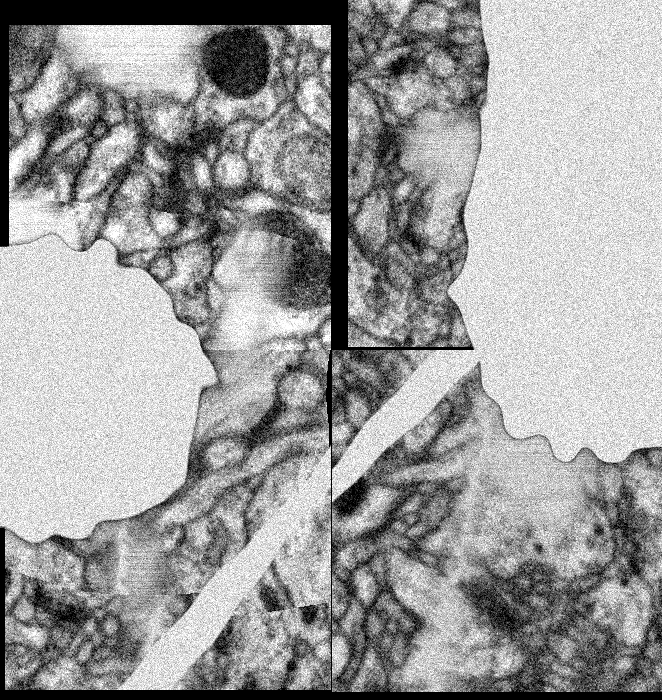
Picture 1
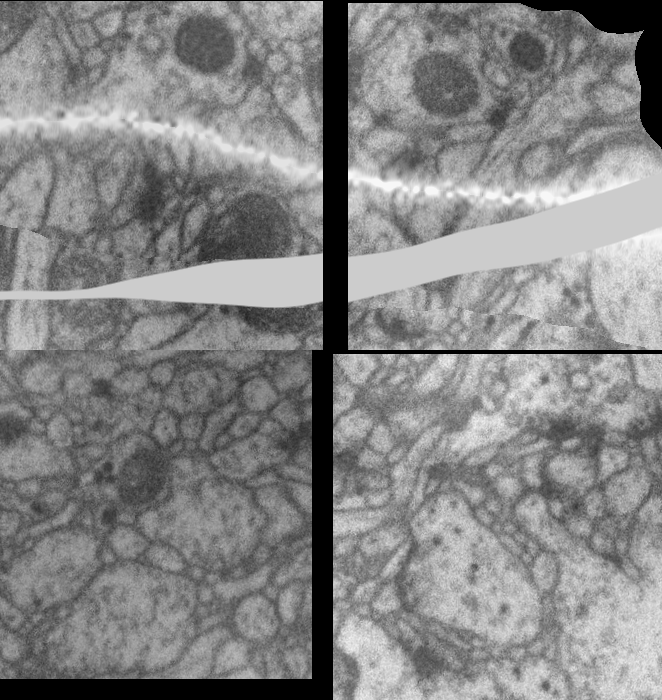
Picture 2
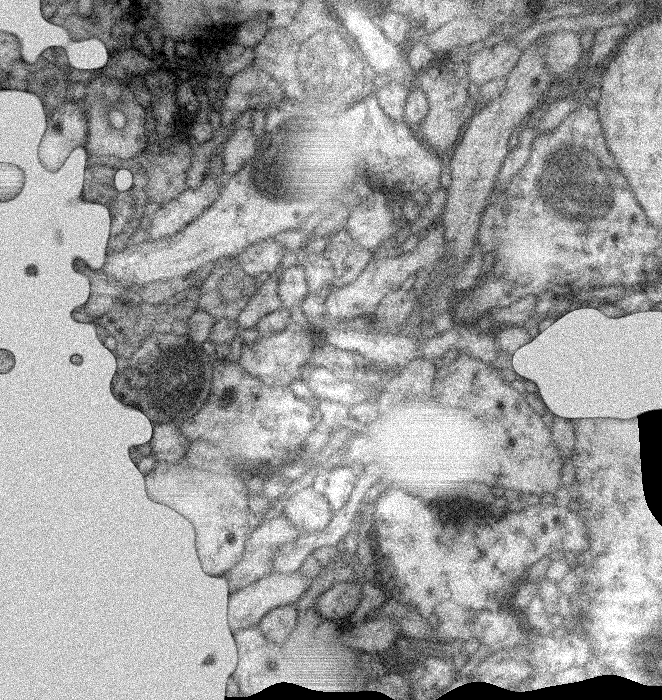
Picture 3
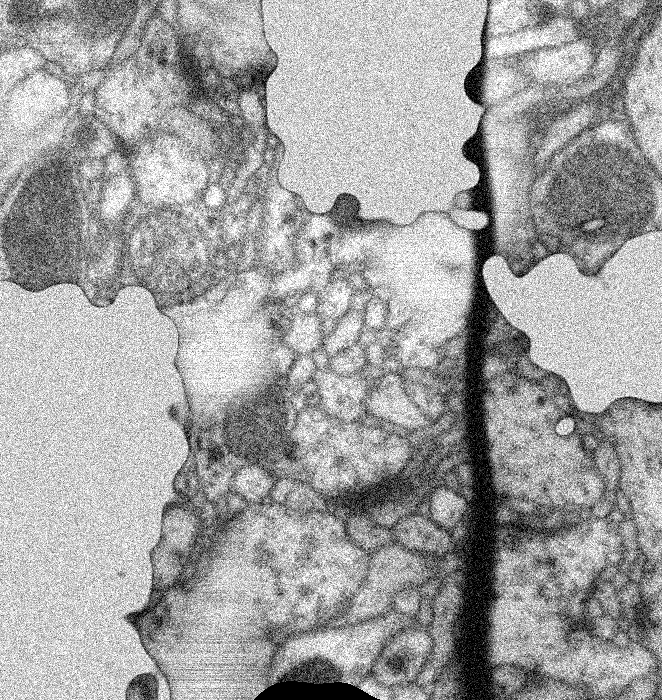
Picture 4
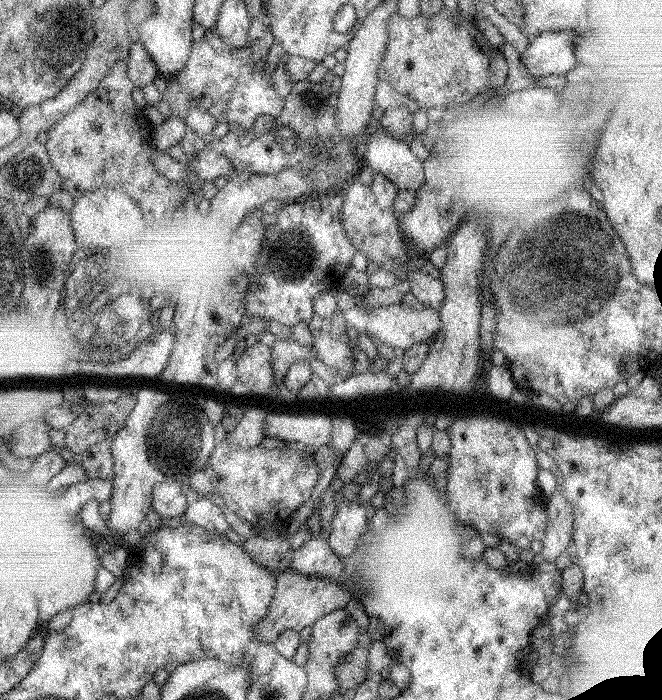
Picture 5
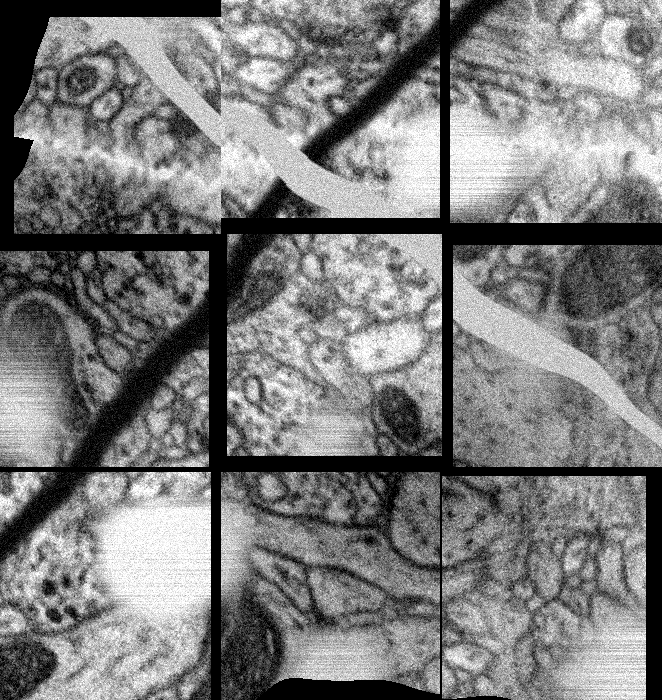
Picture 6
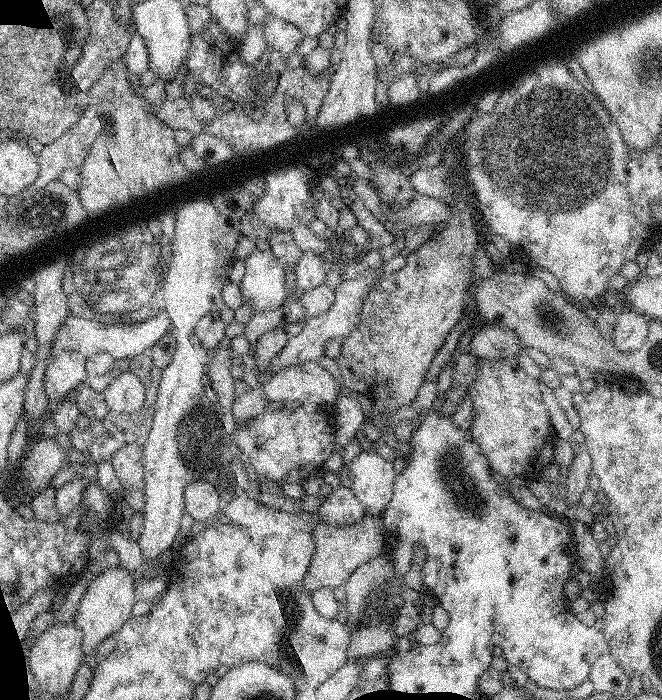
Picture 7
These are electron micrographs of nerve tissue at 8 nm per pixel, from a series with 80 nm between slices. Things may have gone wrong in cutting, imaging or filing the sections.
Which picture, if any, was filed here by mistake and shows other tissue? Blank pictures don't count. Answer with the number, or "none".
6

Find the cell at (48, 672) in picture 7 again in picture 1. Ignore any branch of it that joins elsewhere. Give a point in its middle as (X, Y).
(371, 224)

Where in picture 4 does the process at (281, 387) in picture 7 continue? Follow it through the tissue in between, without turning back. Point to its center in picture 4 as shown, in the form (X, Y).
(389, 403)

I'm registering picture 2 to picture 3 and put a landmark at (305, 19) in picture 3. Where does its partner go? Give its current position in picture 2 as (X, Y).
(249, 102)

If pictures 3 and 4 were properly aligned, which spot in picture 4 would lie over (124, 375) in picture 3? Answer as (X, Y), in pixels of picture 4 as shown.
(204, 421)

